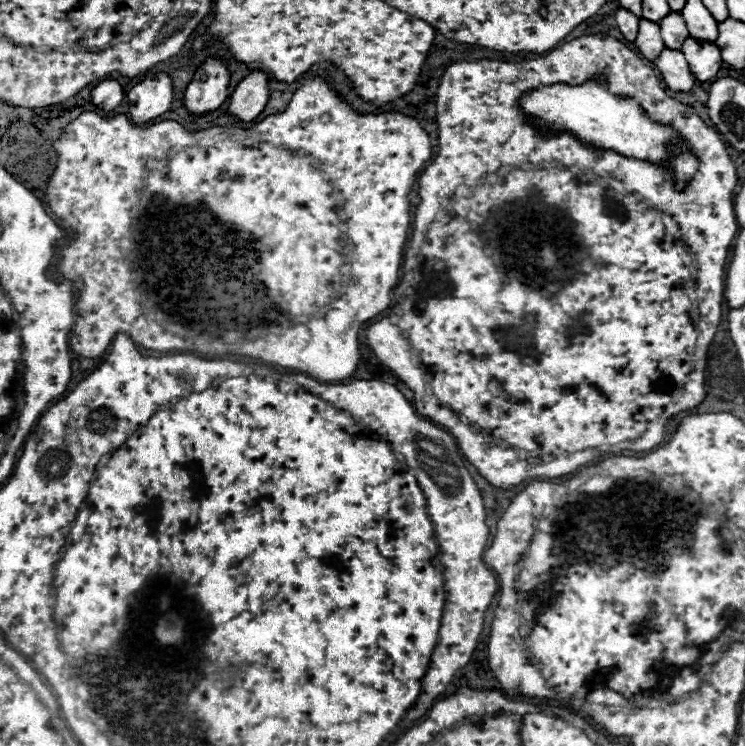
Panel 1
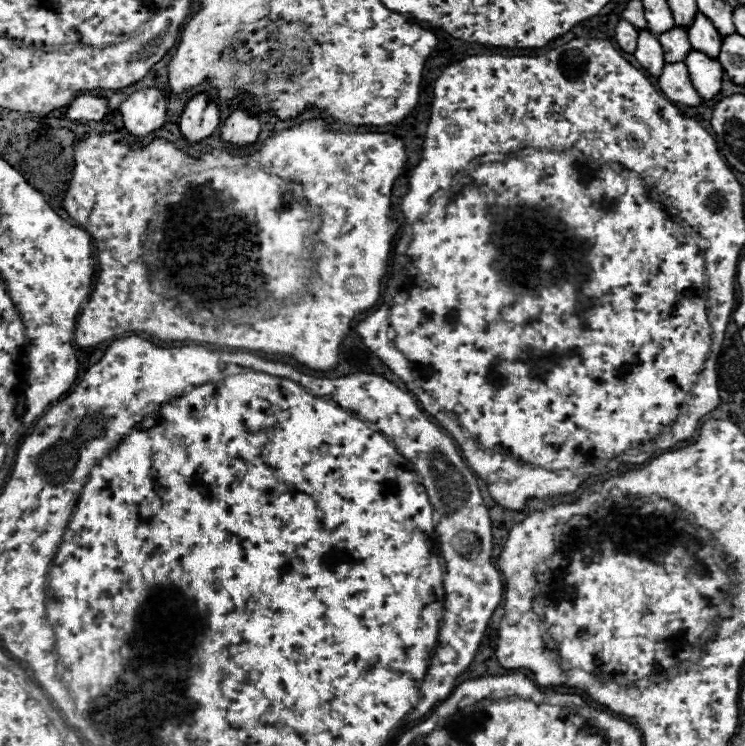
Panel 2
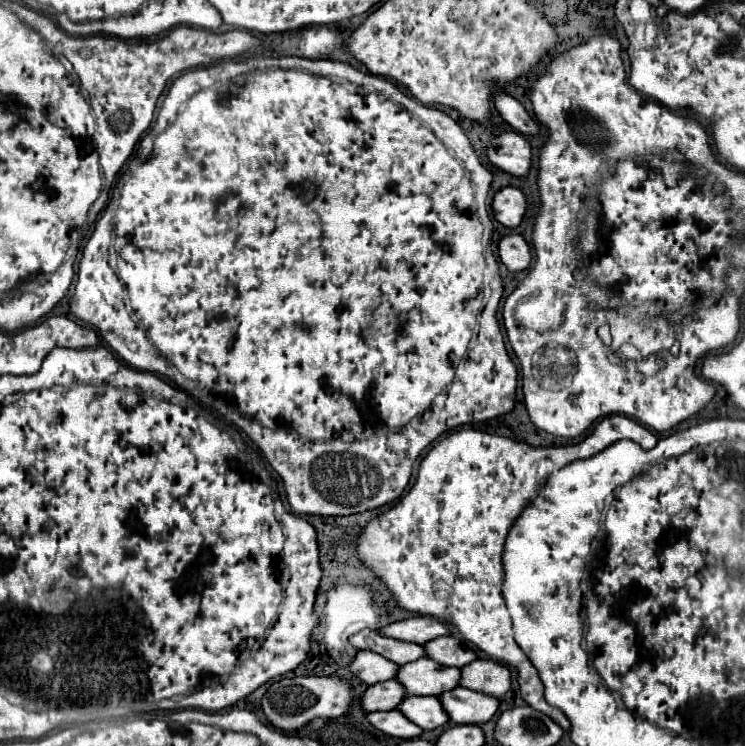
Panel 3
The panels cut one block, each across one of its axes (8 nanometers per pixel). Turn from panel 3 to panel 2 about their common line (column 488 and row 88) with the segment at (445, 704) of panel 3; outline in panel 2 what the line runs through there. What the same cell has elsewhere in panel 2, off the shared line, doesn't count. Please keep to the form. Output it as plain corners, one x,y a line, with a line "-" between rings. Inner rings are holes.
690,50
690,54
686,56
686,66
688,66
688,74
694,82
694,88
698,90
698,94
702,98
710,100
720,92
724,68
720,66
718,60
710,58
708,54
704,54
700,50

